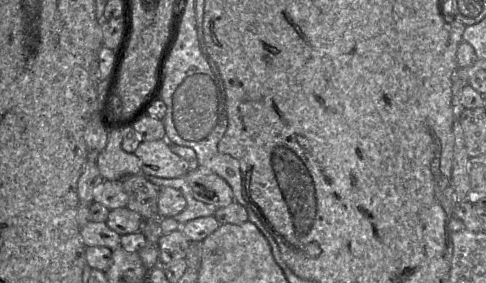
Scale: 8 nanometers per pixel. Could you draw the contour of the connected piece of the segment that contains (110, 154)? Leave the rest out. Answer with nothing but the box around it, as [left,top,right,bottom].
[96,129,142,180]

